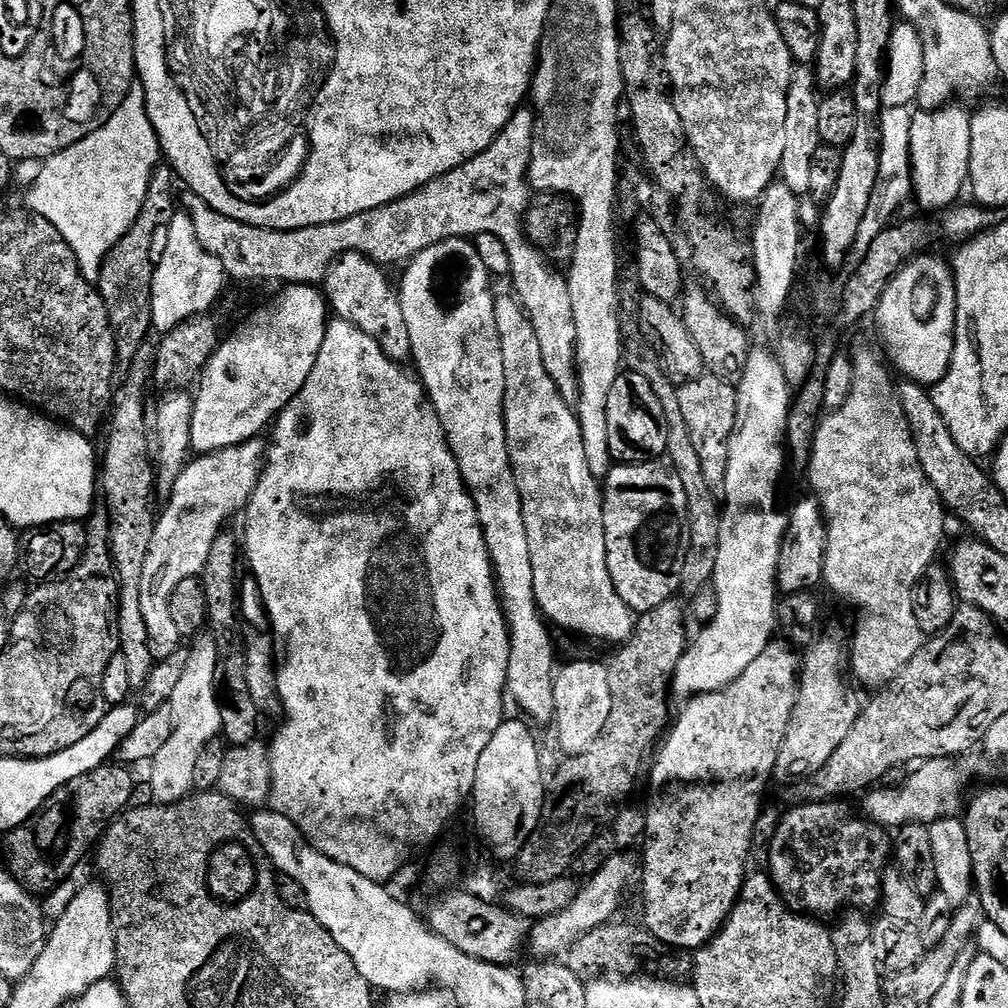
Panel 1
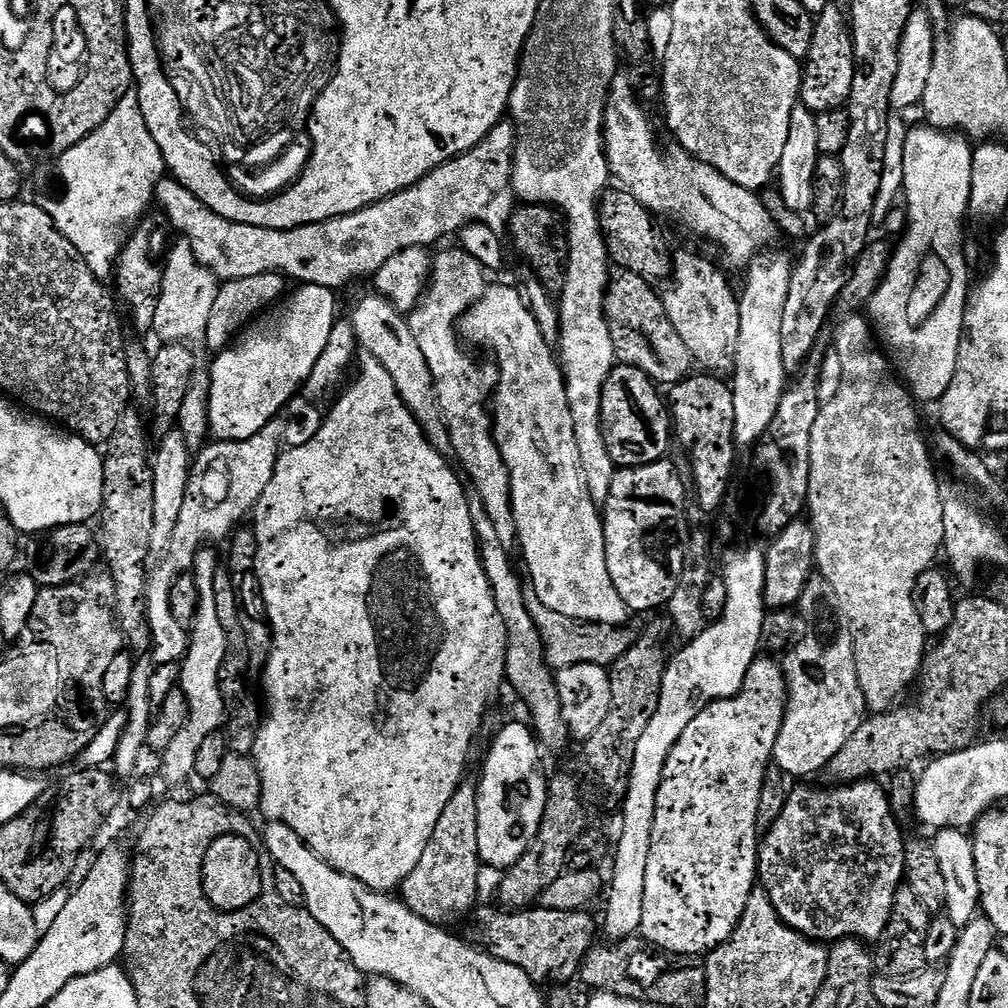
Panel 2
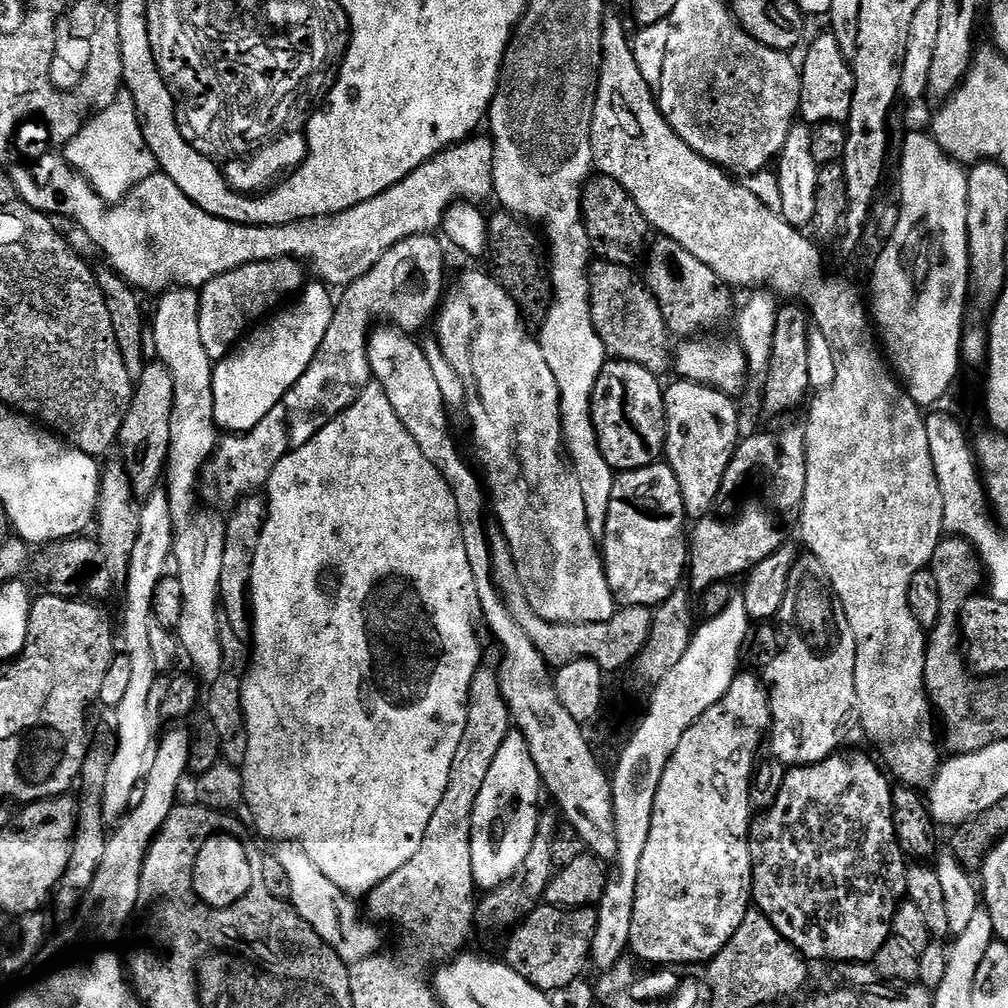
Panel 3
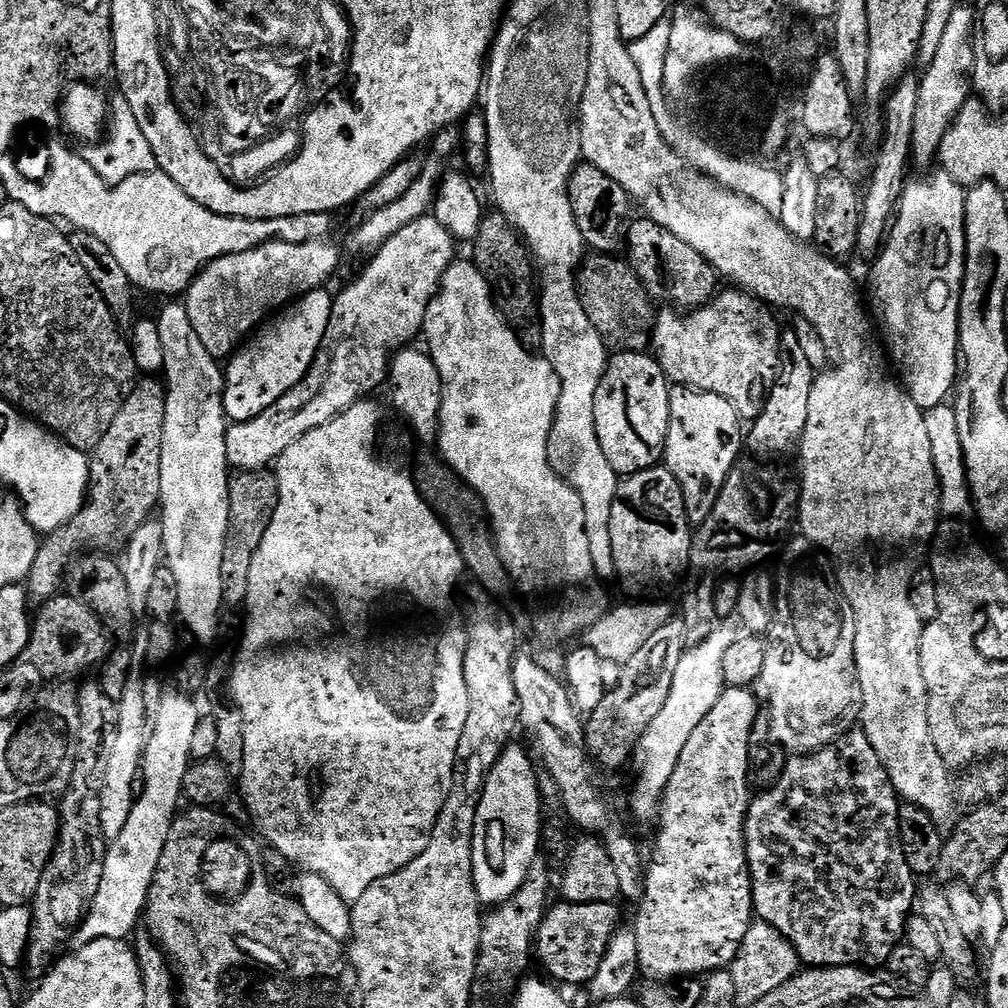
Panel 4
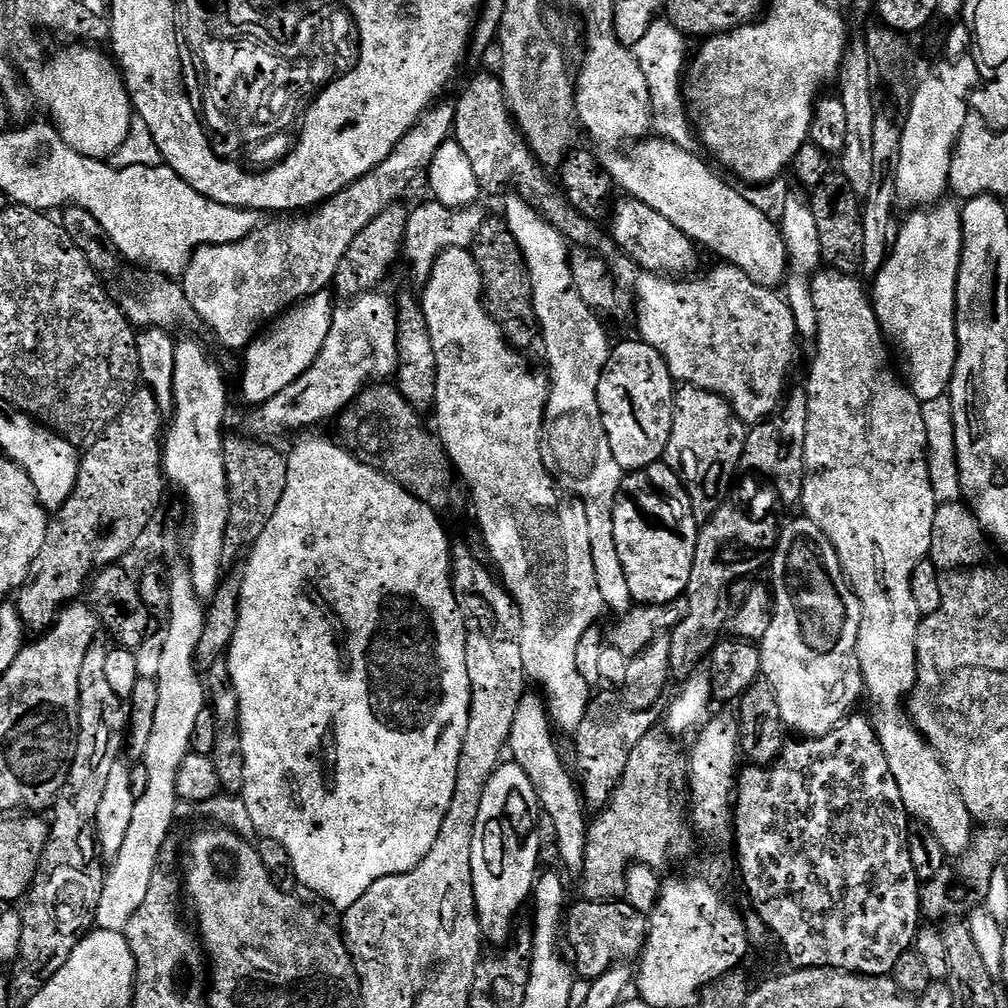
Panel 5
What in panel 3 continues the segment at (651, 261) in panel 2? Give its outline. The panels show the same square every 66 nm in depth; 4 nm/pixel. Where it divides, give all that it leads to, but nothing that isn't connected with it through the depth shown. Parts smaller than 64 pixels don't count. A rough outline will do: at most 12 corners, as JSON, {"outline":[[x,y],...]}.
{"outline":[[593,175],[580,209],[597,257],[645,259],[650,225],[614,178]]}

